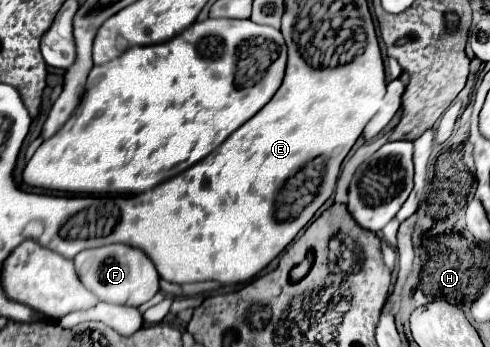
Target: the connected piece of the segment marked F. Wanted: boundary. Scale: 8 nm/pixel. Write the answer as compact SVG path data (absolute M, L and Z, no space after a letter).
M104 245L96 249L84 249L74 257L76 273L80 281L100 299L106 303L116 303L116 305L130 305L130 307L140 307L142 303L150 301L158 289L160 289L160 275L150 261L150 257L130 245Z

